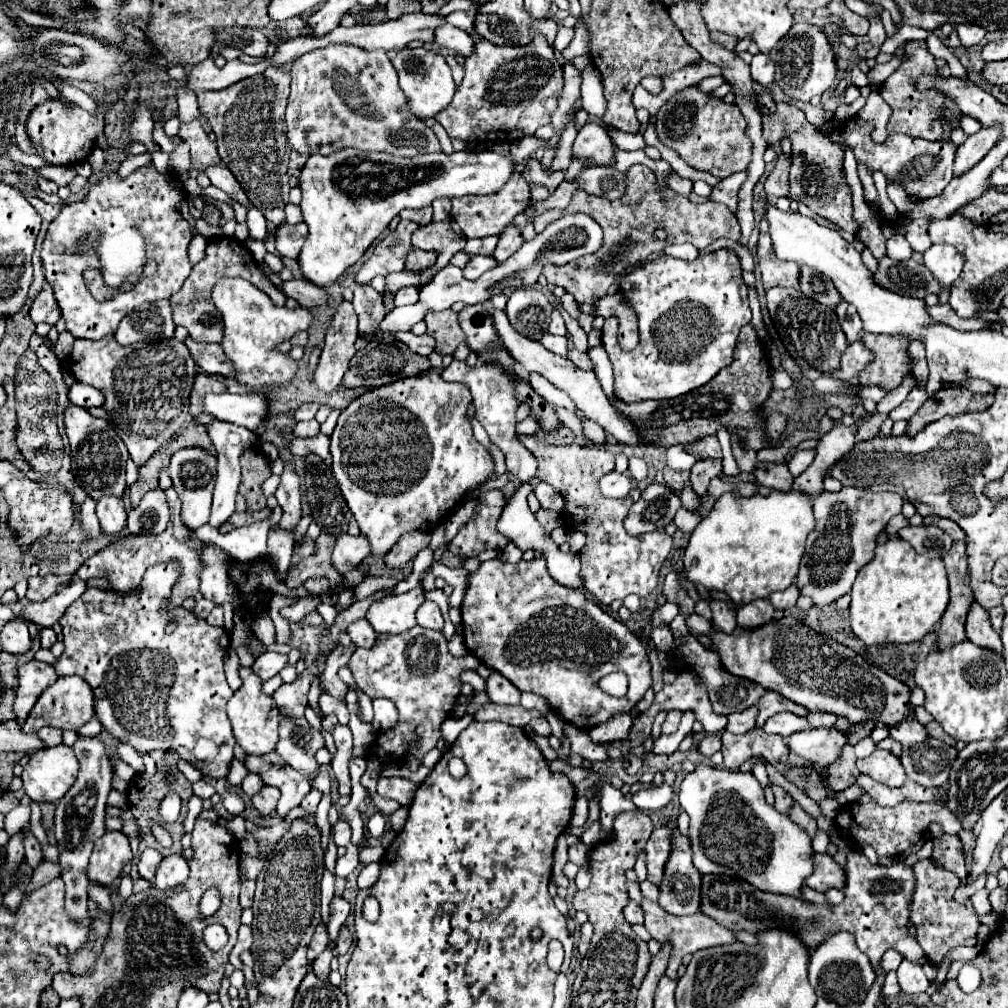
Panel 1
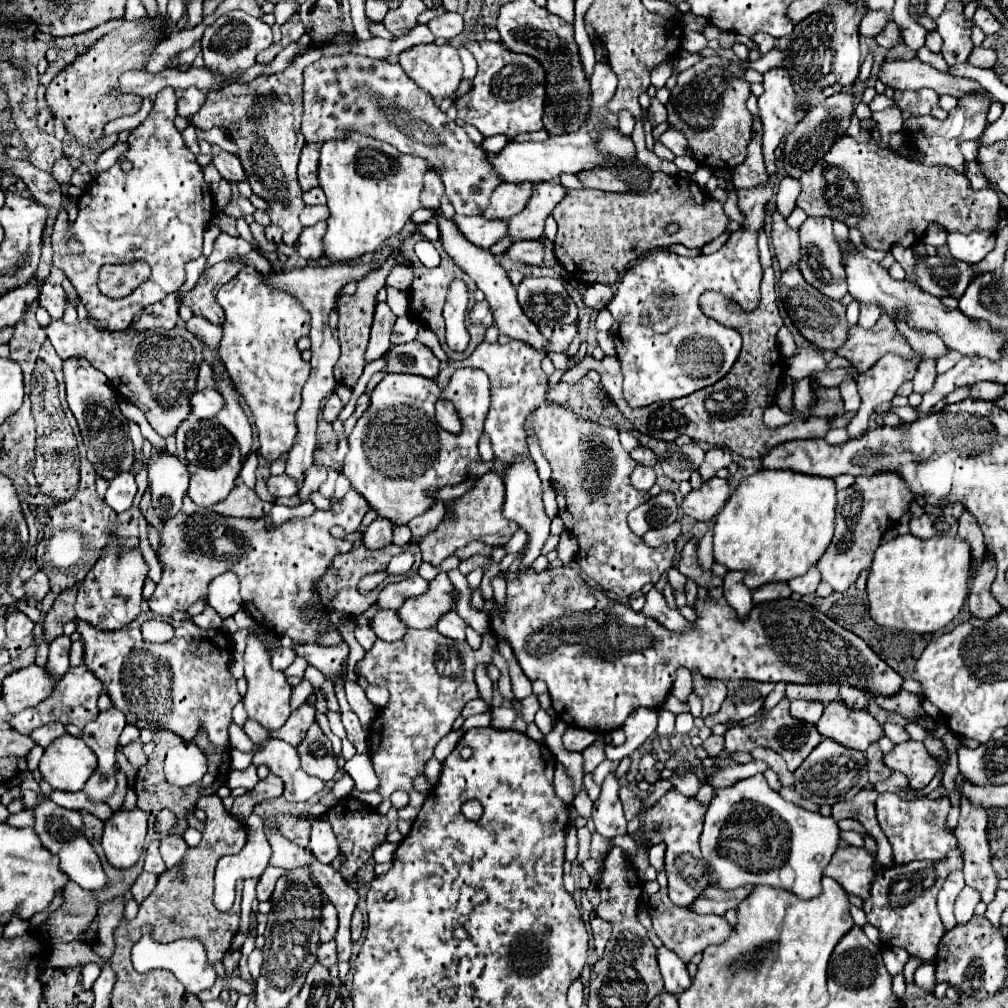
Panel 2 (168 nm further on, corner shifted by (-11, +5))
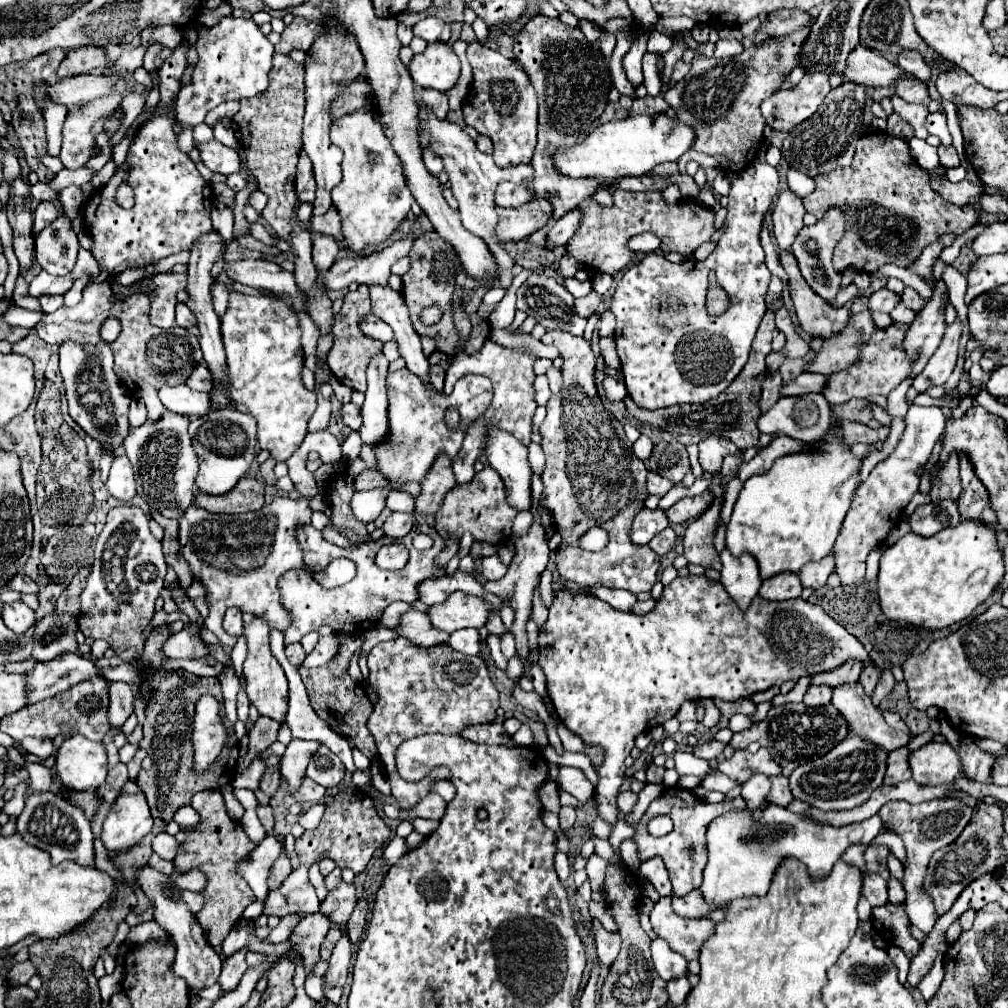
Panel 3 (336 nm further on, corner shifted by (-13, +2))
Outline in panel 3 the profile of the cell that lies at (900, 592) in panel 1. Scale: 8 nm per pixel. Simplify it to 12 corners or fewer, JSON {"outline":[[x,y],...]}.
{"outline":[[964,521],[886,547],[886,619],[944,629],[998,587],[994,529]]}

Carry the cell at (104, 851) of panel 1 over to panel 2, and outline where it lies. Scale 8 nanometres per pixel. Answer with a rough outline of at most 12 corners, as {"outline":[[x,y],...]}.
{"outline":[[116,810],[102,848],[114,868],[130,868],[144,846],[148,814]]}

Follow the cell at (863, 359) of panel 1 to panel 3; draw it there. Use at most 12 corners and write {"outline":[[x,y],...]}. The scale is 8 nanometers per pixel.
{"outline":[[800,373],[782,385],[782,395],[820,393],[826,375]]}

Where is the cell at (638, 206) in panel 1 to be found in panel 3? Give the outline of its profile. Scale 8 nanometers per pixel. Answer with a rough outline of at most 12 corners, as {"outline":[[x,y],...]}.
{"outline":[[614,191],[578,205],[566,251],[618,275],[628,241],[654,233],[660,251],[692,255],[714,235],[714,211],[662,191]]}

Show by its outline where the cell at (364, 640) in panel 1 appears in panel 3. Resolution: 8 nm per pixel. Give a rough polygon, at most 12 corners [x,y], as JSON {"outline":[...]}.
{"outline":[[406,611],[396,633],[414,645],[432,647],[448,641],[420,611]]}

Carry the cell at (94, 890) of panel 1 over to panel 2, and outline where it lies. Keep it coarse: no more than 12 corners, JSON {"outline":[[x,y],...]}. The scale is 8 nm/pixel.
{"outline":[[44,800],[34,832],[84,890],[106,874],[78,810]]}

